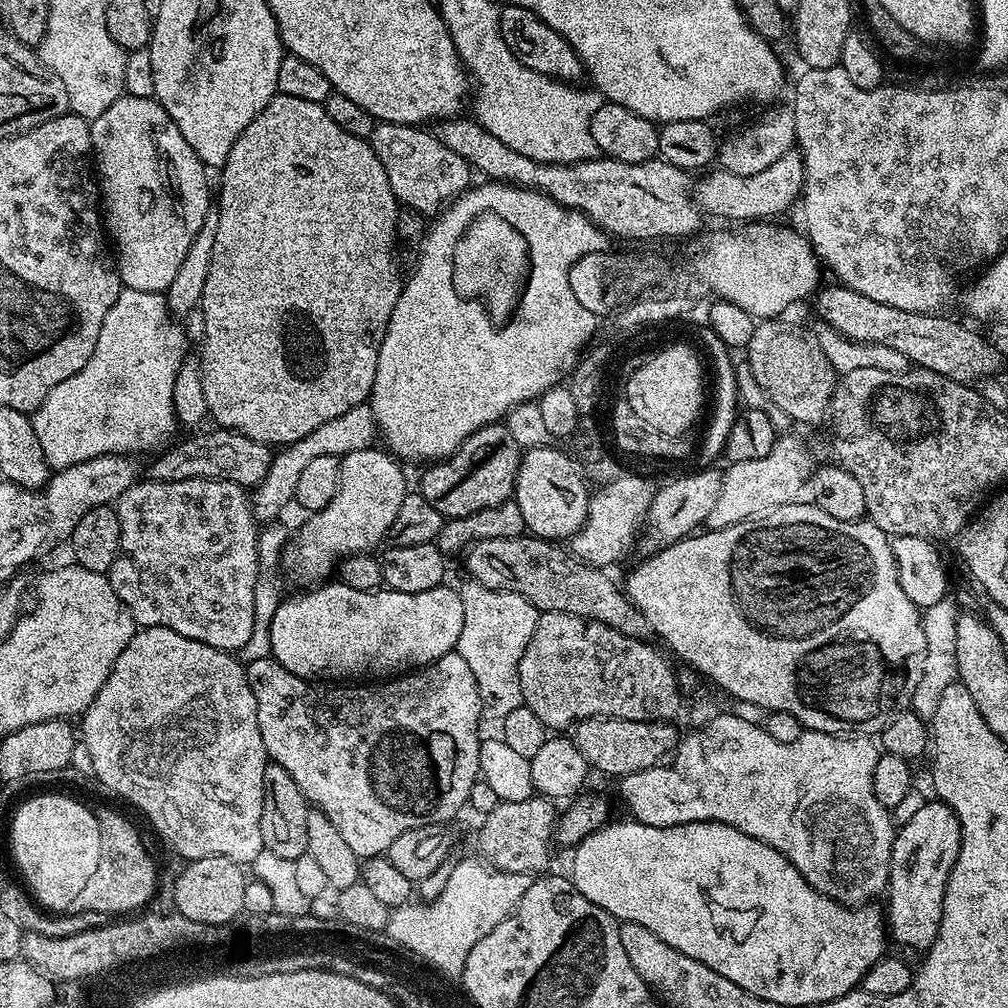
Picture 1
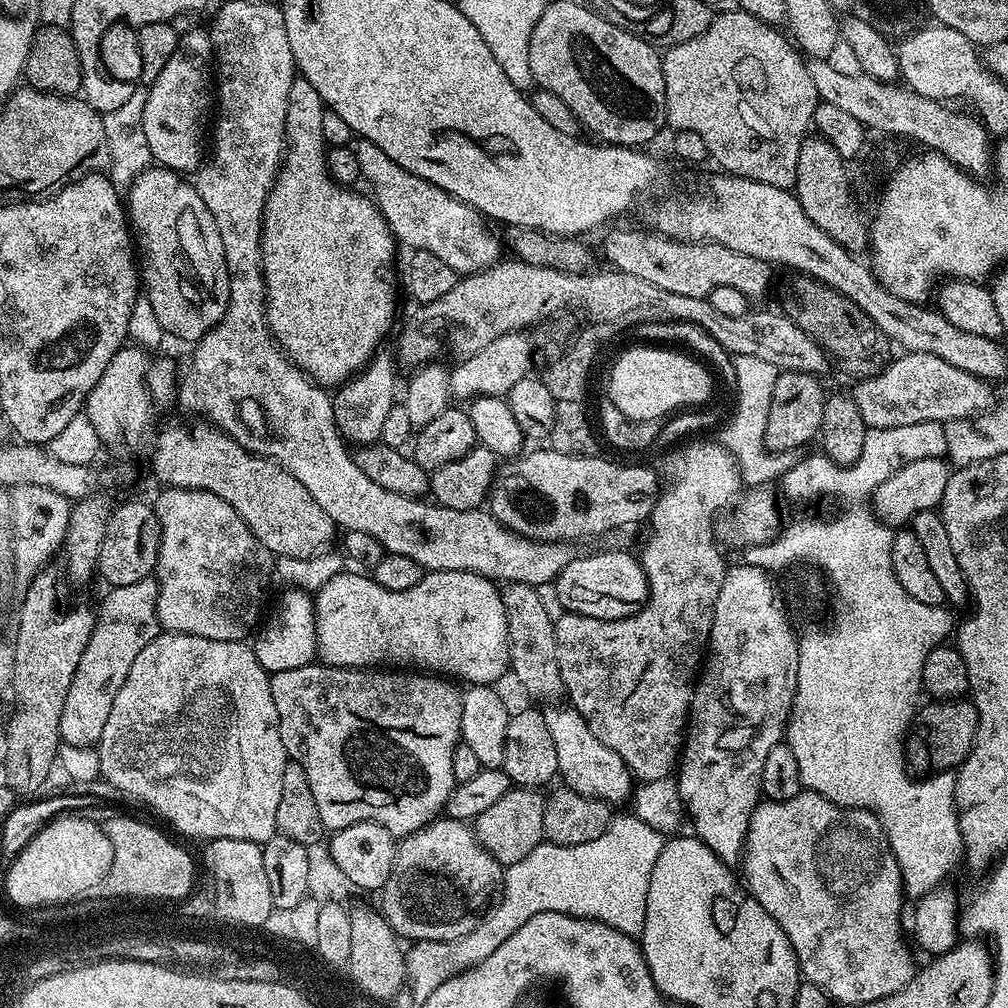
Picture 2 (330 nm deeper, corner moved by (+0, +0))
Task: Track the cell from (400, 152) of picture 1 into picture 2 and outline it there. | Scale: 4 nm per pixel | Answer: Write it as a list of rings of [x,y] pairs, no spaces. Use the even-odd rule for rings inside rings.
[[[361,139],[355,149],[361,175],[364,175],[366,180],[368,178],[374,188],[372,196],[377,208],[386,218],[392,235],[403,247],[406,246],[405,249],[430,250],[460,276],[480,272],[499,261],[502,254],[500,244],[488,228],[489,223],[479,211],[454,198],[444,188],[434,186],[433,183],[426,182],[425,179],[420,179],[414,173],[406,171],[404,167],[398,166],[384,150],[374,146],[369,140]]]

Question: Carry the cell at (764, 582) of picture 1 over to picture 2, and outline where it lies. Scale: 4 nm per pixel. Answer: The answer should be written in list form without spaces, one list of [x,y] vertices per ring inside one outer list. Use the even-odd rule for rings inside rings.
[[[592,552],[589,556],[577,555],[565,566],[554,581],[556,600],[564,607],[565,613],[573,616],[589,616],[599,620],[621,620],[639,612],[642,602],[647,601],[648,579],[644,573],[643,563],[635,560],[628,552]]]

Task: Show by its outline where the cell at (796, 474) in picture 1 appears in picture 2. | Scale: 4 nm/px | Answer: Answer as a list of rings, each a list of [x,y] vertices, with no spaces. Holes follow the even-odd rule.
[[[904,352],[888,361],[887,368],[877,376],[859,381],[855,385],[854,399],[869,428],[893,428],[894,426],[914,426],[918,422],[934,422],[947,425],[949,420],[972,420],[991,412],[993,385],[989,381],[978,378],[974,374],[966,374],[966,370],[958,370],[958,366],[950,366],[950,362],[942,362],[942,358],[934,358],[934,354],[918,354]]]

